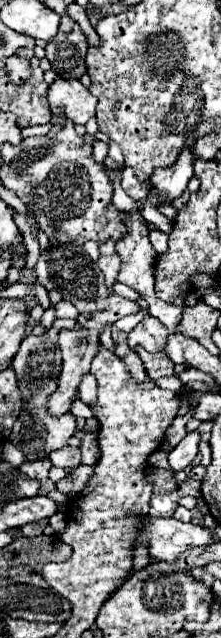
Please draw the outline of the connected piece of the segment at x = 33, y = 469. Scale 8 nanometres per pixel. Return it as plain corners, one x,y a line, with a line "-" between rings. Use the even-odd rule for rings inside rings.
44,459
44,461
26,461
20,465
20,471
28,477
28,479
36,479
36,481
48,481
48,471
50,471
52,463
50,459

